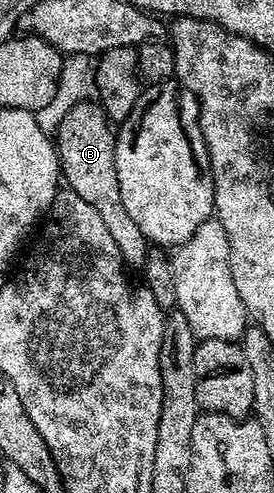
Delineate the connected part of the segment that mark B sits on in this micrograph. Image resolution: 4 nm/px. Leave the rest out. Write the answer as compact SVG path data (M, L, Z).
M98 101L79 102L68 112L57 127L57 149L59 152L59 168L66 185L97 208L101 220L105 220L105 228L109 236L117 244L124 263L128 267L142 267L149 253L147 237L133 224L129 212L125 212L125 204L121 204L121 188L117 185L117 164L115 163L115 135L112 123Z

